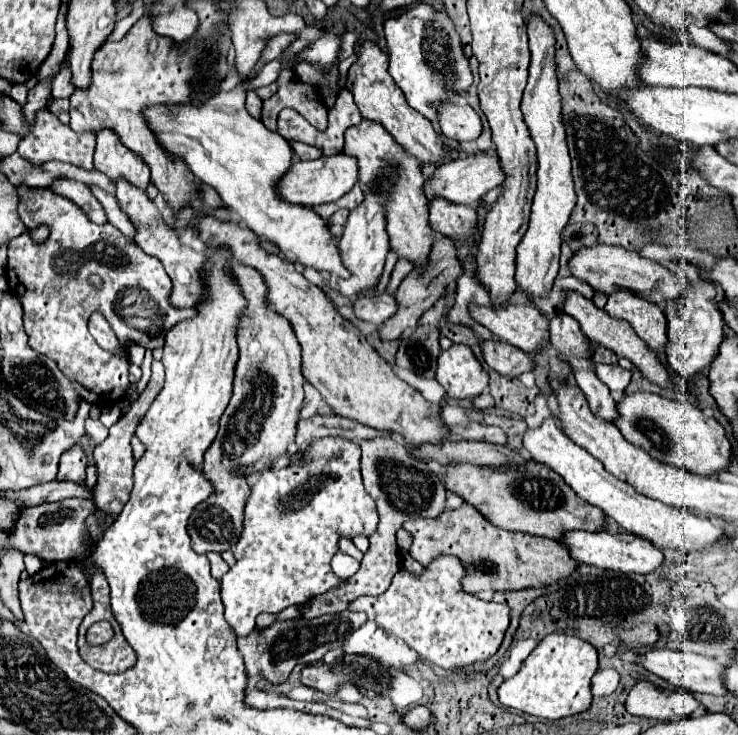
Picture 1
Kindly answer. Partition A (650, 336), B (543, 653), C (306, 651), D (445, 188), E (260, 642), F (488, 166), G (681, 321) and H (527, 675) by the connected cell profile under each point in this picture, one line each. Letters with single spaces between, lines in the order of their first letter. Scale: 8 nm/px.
A
B H
C E
D F
G

